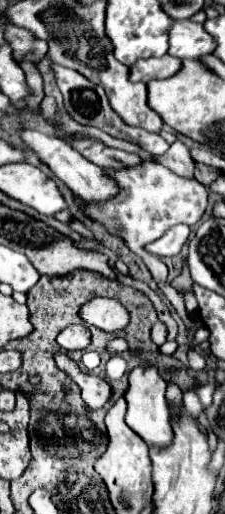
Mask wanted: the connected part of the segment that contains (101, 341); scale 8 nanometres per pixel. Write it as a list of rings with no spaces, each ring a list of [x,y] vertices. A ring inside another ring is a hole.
[[[93,328],[93,340],[91,340],[91,344],[89,344],[87,350],[97,350],[101,356],[111,356],[111,354],[107,352],[107,344],[109,344],[115,336],[117,336],[117,334],[105,334],[105,332]]]

